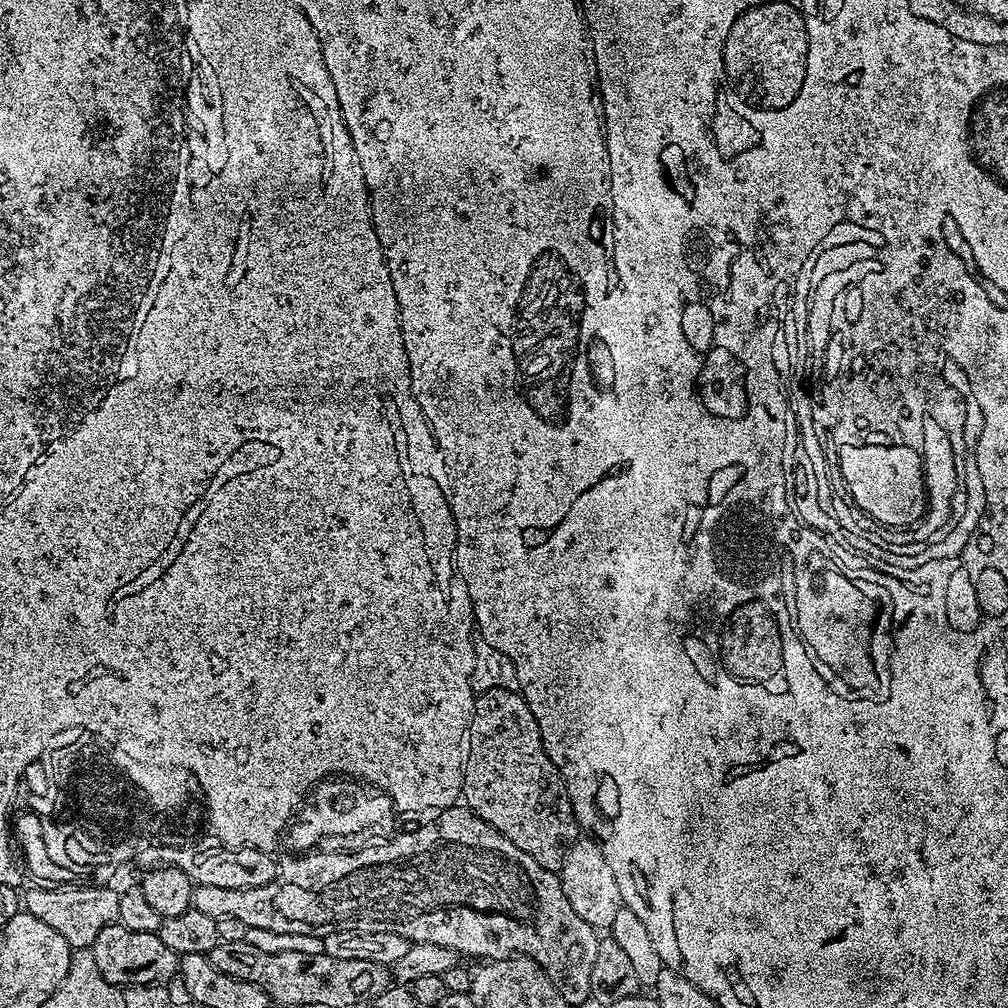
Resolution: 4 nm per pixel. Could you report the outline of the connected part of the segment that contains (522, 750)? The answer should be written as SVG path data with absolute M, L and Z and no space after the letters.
M495 688L479 693L472 706L472 723L466 744L463 803L475 816L494 826L498 834L510 838L510 842L514 842L518 850L530 854L530 858L534 858L538 866L542 866L547 872L559 873L570 846L574 846L582 829L576 820L574 806L570 802L560 771L544 752L538 722L519 691Z

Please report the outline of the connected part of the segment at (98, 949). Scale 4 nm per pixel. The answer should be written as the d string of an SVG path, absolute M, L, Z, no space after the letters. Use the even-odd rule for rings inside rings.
M119 922L98 930L98 938L94 938L91 949L102 978L117 986L168 982L171 981L171 976L173 979L178 972L176 952L170 950L170 946L166 946L166 942L162 942L157 933L126 930L126 926Z

